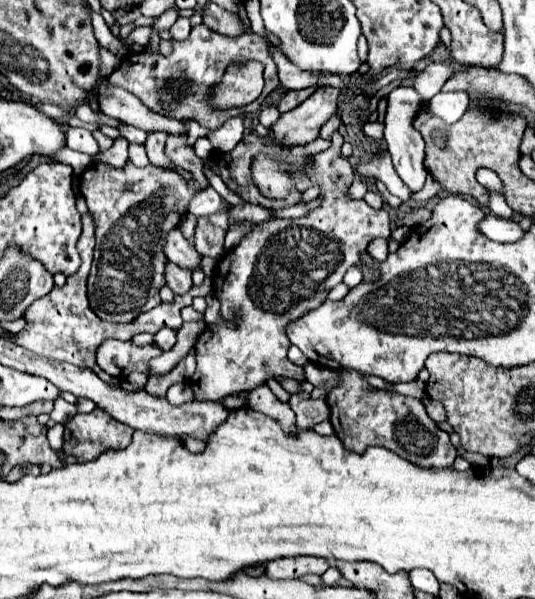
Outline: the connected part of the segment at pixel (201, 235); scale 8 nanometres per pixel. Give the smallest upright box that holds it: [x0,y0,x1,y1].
[194,214,228,260]

